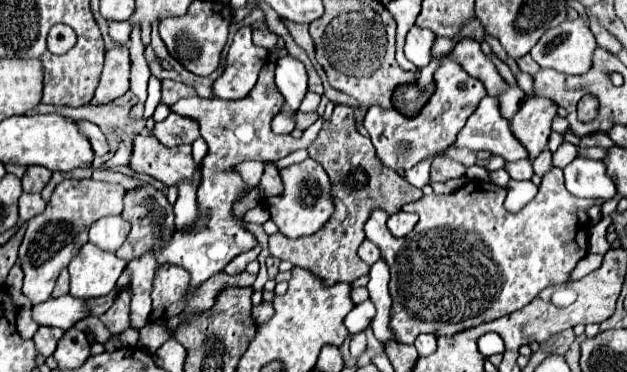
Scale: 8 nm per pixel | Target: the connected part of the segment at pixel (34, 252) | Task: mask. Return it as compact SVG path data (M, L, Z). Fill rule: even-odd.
M63 181L51 195L45 211L27 223L25 237L19 247L19 261L25 271L23 295L33 305L39 305L51 297L53 285L61 269L79 253L87 243L87 231L93 221L105 215L121 215L125 187L109 185L103 181Z

